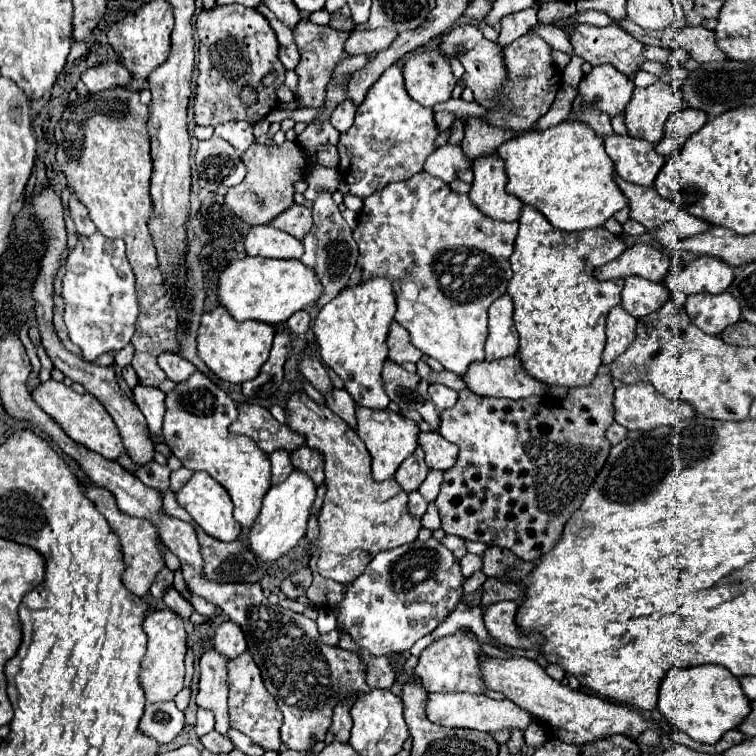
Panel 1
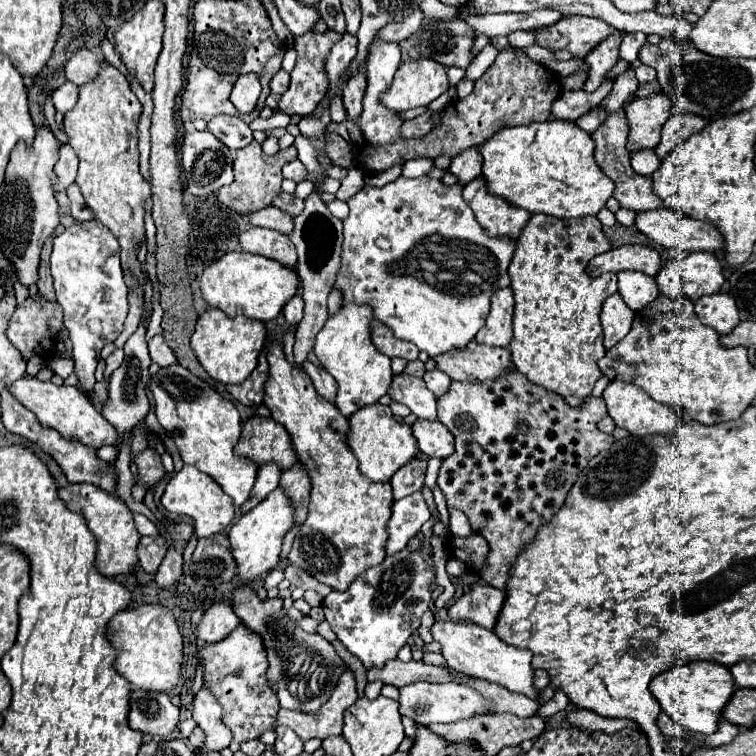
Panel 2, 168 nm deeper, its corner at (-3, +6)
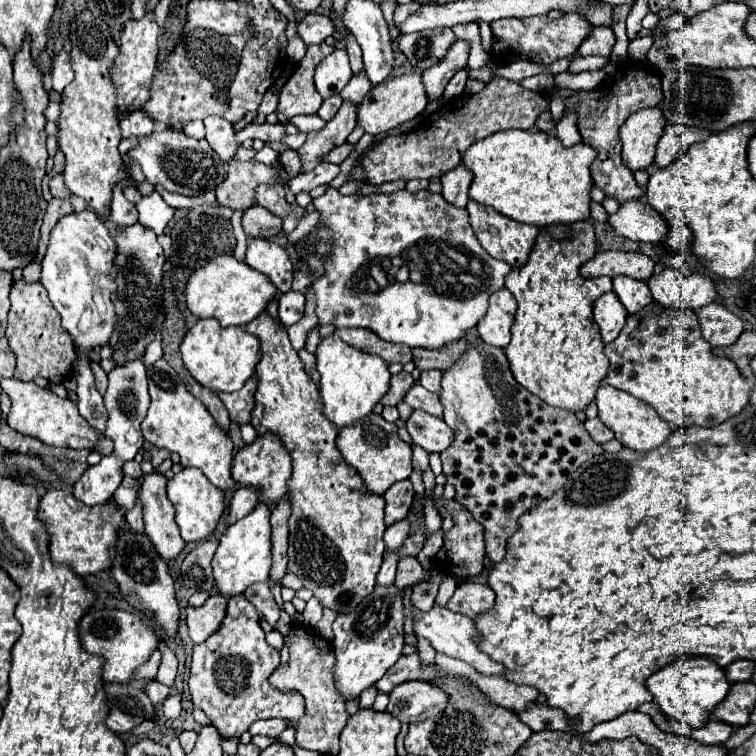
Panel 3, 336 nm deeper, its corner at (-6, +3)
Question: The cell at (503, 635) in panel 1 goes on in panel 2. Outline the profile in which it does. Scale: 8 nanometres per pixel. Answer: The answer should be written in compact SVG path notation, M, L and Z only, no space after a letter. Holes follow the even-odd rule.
M473 586L467 594L463 594L451 608L451 618L469 618L475 624L493 630L499 618L499 610L503 608L507 598L505 590L495 590L493 586Z

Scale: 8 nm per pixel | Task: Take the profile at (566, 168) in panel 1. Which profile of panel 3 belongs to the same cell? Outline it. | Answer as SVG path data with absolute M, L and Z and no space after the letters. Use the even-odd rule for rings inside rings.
M502 131L480 139L462 155L462 165L474 173L468 197L480 205L536 227L552 225L554 221L590 219L590 163L596 153L588 145L564 147L552 133Z

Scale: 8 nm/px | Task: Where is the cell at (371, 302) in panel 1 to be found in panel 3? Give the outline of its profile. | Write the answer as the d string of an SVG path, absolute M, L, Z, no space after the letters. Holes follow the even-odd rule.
M330 335L322 339L316 351L318 359L318 373L320 373L320 401L322 401L322 413L324 417L336 427L350 427L360 417L366 417L374 405L382 399L382 395L388 391L390 373L388 363L384 363L380 357L362 353L354 347L348 347L342 339Z

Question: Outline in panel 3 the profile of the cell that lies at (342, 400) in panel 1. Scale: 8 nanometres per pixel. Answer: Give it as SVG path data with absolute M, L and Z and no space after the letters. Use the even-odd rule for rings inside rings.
M302 349L300 353L300 359L302 359L302 363L304 363L304 369L306 369L306 373L314 379L314 383L318 383L318 371L316 371L316 357L312 355L312 353L308 353L306 349Z

